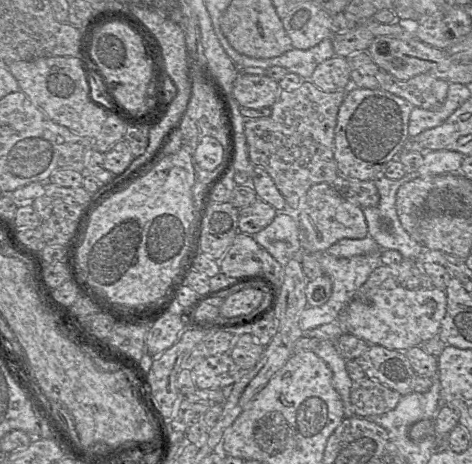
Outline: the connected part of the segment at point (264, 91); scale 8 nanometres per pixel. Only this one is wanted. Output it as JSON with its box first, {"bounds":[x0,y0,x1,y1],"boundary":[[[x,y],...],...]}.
{"bounds":[233,73,282,110],"boundary":[[[240,73],[234,83],[233,95],[241,107],[259,110],[272,107],[282,91],[273,78]]]}

